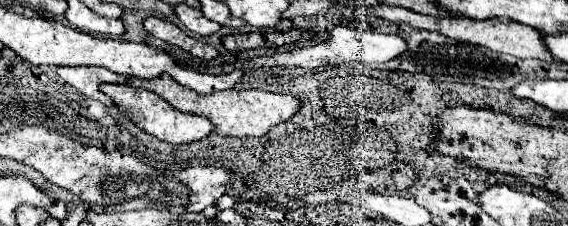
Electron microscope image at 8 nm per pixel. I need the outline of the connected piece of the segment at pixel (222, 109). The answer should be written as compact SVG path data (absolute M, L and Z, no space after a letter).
M161 74L153 80L141 80L141 78L129 78L127 80L131 86L141 86L163 100L167 100L175 110L195 114L209 118L215 124L215 132L221 136L247 136L247 134L267 134L267 130L275 124L281 124L289 120L293 114L297 114L301 102L293 96L281 96L281 94L271 94L265 90L239 90L239 88L229 88L213 94L199 94L193 92L191 88L181 86L177 80L173 80L169 74Z

